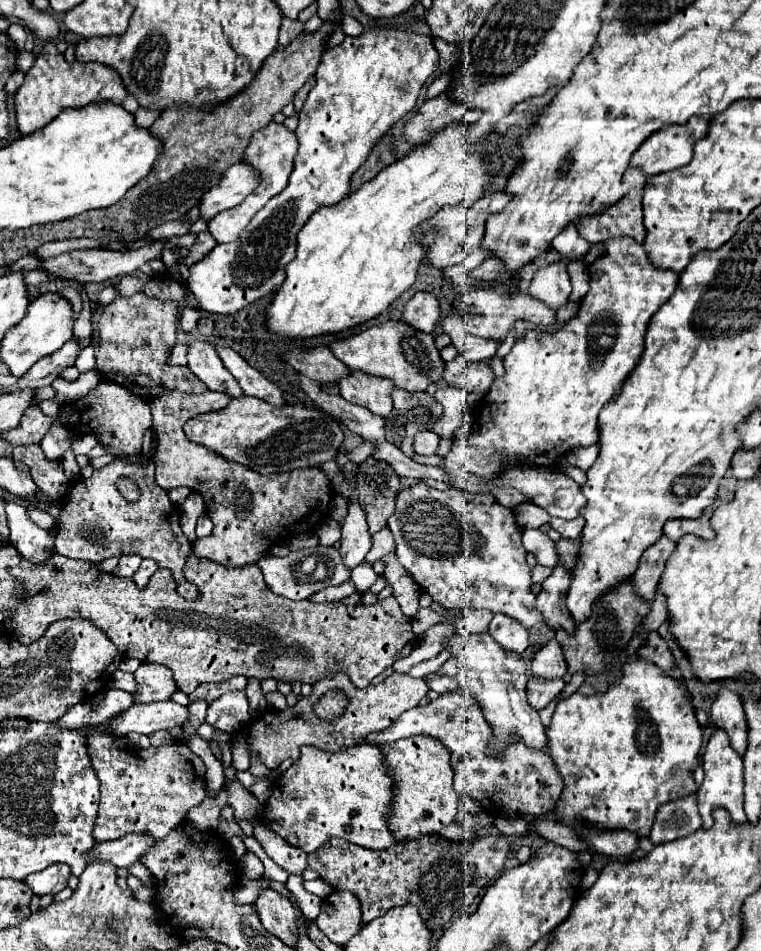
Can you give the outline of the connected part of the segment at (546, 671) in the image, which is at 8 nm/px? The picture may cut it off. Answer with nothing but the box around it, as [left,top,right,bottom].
[532,639,566,681]

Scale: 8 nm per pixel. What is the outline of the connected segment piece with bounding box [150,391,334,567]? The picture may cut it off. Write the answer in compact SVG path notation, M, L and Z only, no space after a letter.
M166 391L158 399L150 401L154 431L158 435L158 445L154 453L156 463L156 483L170 491L174 487L190 487L200 493L214 523L212 535L196 539L192 551L198 557L222 563L226 567L244 567L256 563L274 543L290 541L300 533L314 531L328 517L328 507L334 497L332 481L328 475L316 467L258 475L238 463L226 463L218 459L212 451L190 443L182 431L184 423L198 413L208 413L222 409L232 399L228 395L206 391L202 395L182 395L180 391Z

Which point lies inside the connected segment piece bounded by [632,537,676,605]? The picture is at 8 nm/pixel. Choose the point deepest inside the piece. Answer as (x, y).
(652, 563)

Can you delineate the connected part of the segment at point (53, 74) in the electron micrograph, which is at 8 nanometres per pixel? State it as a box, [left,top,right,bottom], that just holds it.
[14,43,126,135]

